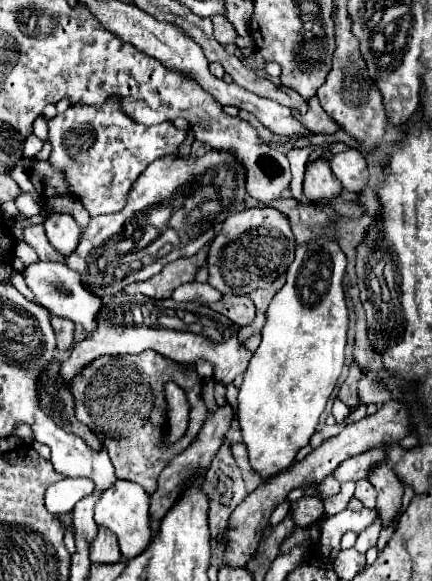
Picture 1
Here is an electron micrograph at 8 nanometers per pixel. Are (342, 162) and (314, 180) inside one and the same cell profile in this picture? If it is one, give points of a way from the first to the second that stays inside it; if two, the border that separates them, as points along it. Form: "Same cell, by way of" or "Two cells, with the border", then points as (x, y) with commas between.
Two cells, with the border (329, 160), (332, 172), (334, 173), (334, 176), (337, 179), (339, 179), (340, 184), (342, 184), (343, 191)

